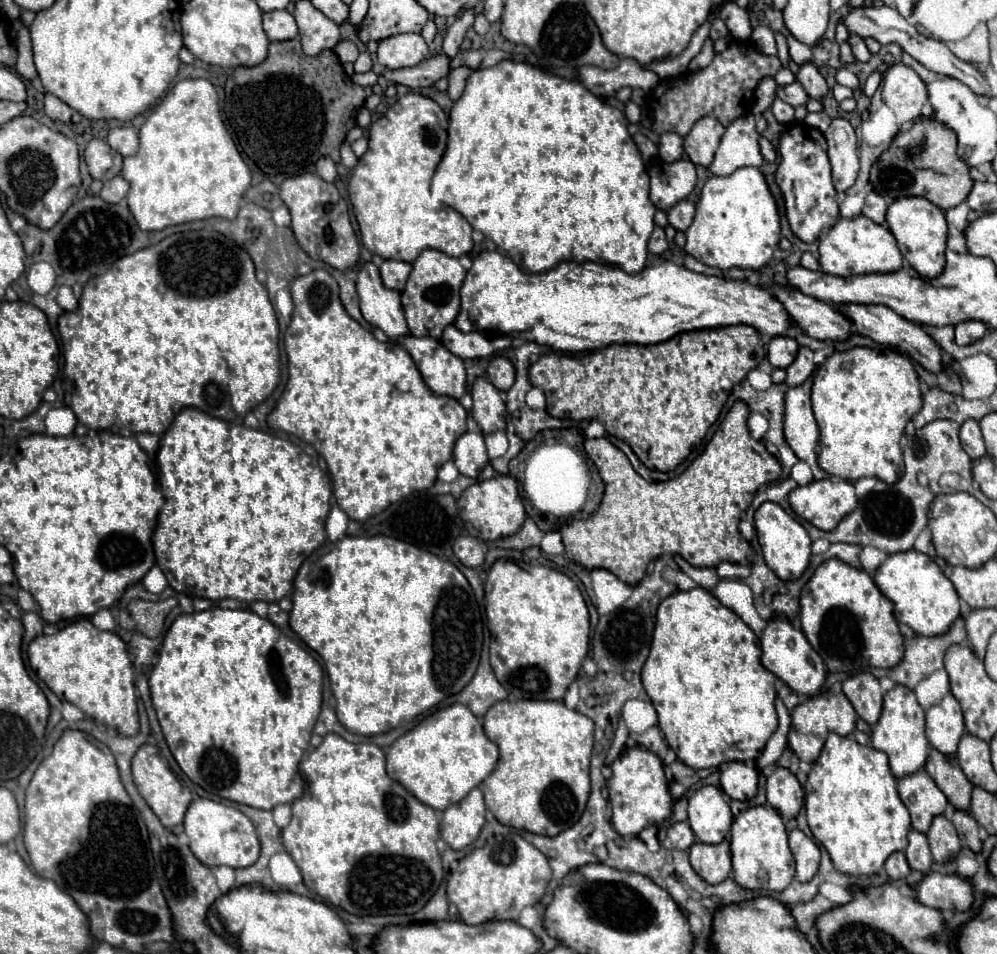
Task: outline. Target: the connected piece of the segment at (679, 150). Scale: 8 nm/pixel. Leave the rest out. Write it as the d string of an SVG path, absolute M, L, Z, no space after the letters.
M663 132L659 136L659 156L665 162L673 162L683 156L683 138L675 132Z

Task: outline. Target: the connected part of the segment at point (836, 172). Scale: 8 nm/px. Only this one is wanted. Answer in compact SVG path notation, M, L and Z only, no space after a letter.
M845 118L831 120L831 126L823 132L829 144L829 160L833 168L833 184L837 192L845 192L853 186L859 172L857 138L855 130Z

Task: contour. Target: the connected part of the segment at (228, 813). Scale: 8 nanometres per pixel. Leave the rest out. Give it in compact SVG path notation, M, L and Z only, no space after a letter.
M197 798L189 804L185 820L185 834L189 836L189 848L197 860L205 866L231 866L245 868L259 858L259 840L253 822L233 806L215 802L209 798Z

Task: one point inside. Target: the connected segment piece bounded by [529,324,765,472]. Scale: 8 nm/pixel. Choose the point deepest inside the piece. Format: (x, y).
(661, 399)

